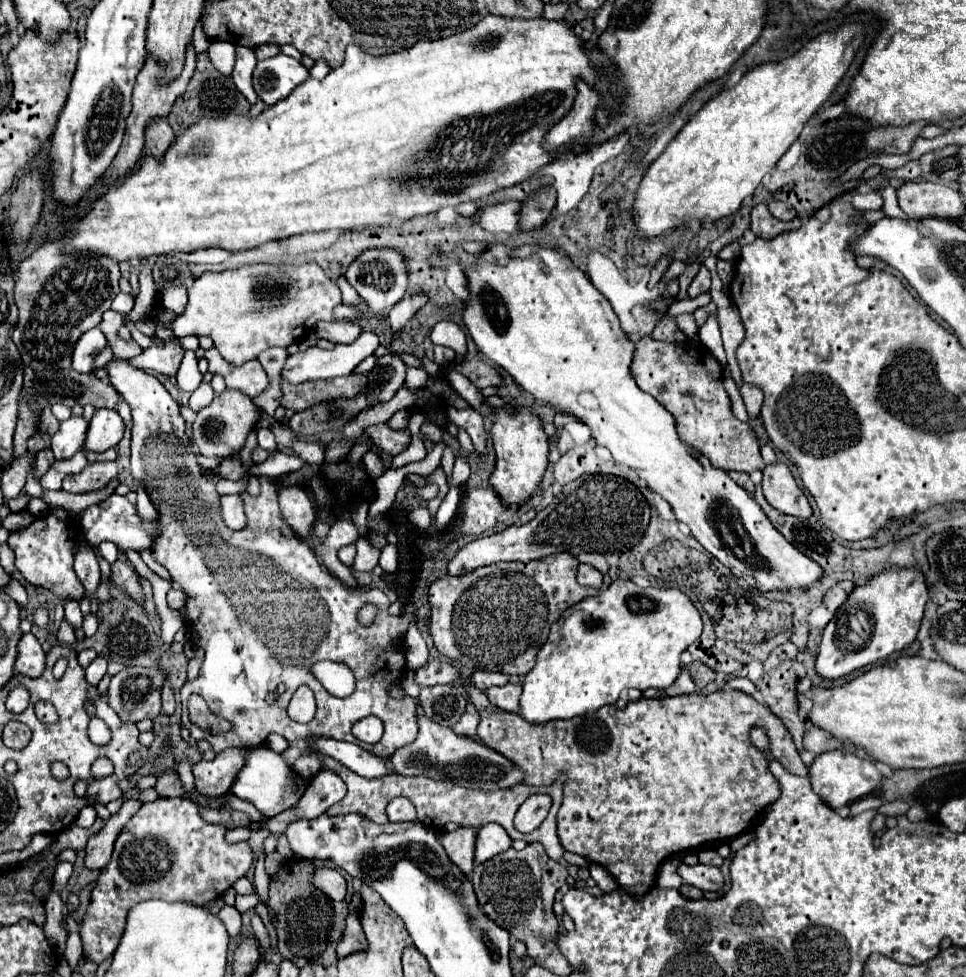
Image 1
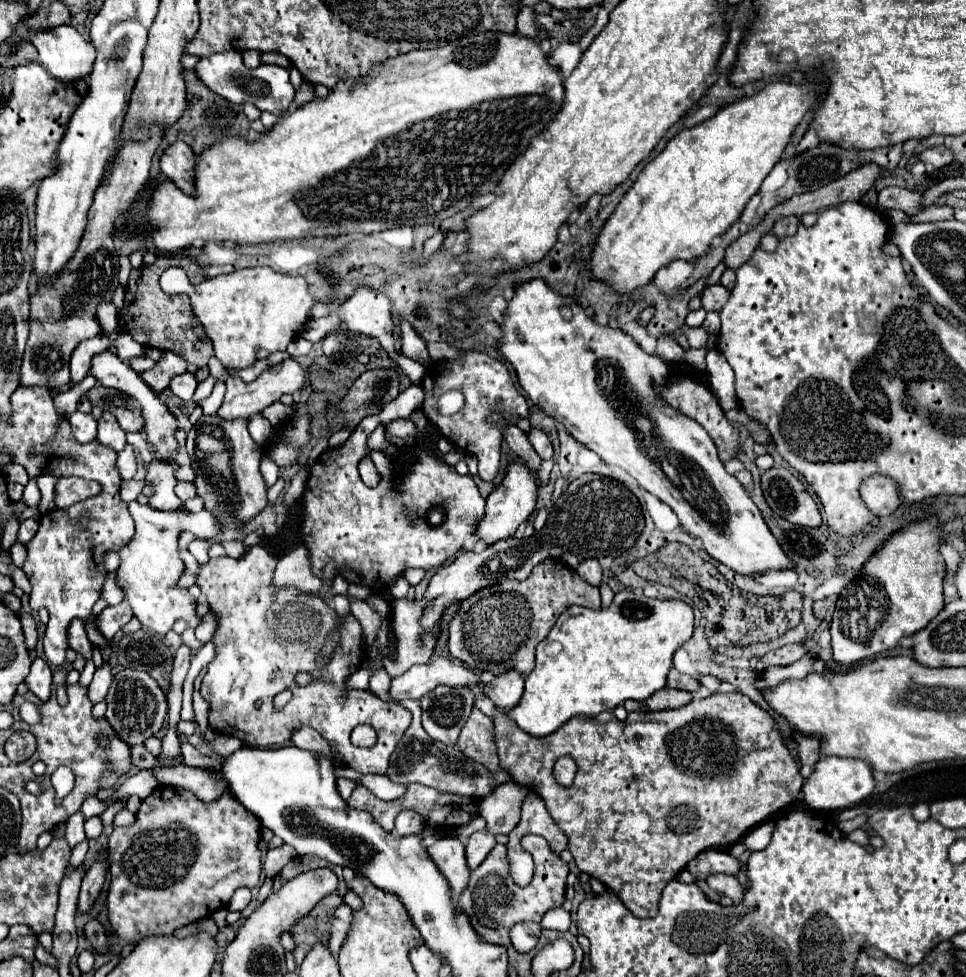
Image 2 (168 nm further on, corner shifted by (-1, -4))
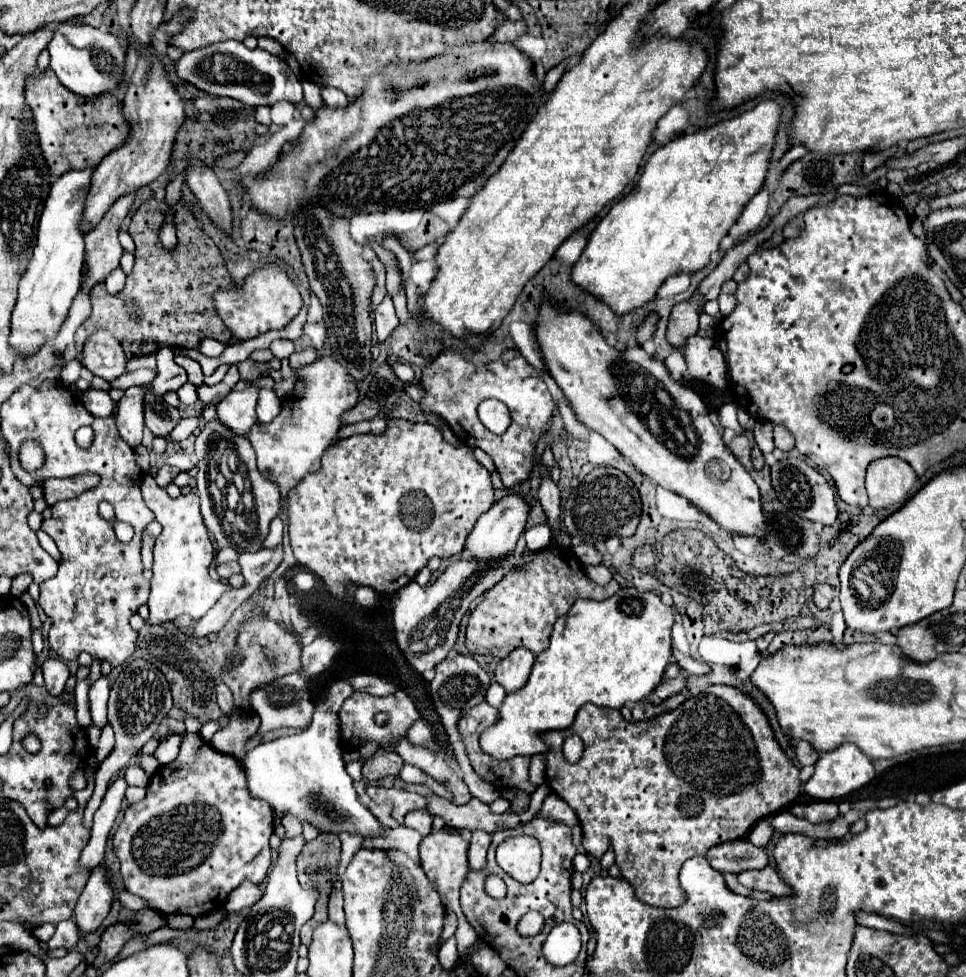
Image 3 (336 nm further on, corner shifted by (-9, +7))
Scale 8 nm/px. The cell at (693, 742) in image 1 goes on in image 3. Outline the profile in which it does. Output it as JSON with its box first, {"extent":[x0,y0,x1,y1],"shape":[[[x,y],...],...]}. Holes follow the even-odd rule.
{"extent":[544,685,800,907],"shape":[[[714,685],[704,695],[690,697],[686,703],[682,703],[672,713],[662,713],[660,717],[654,717],[650,721],[640,721],[640,723],[636,723],[636,721],[626,723],[622,719],[620,711],[604,709],[604,707],[596,707],[592,703],[586,703],[578,711],[576,721],[570,729],[550,731],[544,735],[544,741],[550,747],[550,751],[544,755],[548,761],[546,785],[576,811],[580,825],[582,825],[582,847],[586,849],[586,853],[592,857],[602,857],[608,849],[612,849],[616,853],[616,865],[622,869],[622,877],[628,879],[632,883],[632,887],[636,889],[636,897],[640,901],[644,901],[648,905],[656,905],[656,907],[678,907],[686,901],[686,895],[678,883],[678,873],[680,873],[680,867],[684,865],[686,859],[690,859],[694,855],[706,855],[708,849],[714,845],[746,837],[746,833],[756,825],[756,821],[782,811],[800,793],[800,779],[798,779],[800,771],[792,765],[792,761],[784,755],[784,751],[776,743],[766,715],[760,711],[760,707],[748,695],[744,695],[738,689],[728,687],[728,685]],[[572,733],[584,741],[584,759],[580,759],[580,763],[566,763],[566,759],[562,755],[562,743]]]}

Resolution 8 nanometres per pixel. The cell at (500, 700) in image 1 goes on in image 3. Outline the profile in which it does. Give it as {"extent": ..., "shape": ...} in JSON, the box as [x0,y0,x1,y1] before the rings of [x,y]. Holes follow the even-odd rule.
{"extent":[494,647,534,693],"shape":[[[518,647],[514,649],[506,659],[502,659],[494,671],[496,675],[496,681],[510,693],[510,691],[516,691],[520,689],[528,675],[530,675],[530,669],[534,665],[534,655],[532,651],[528,651],[526,647]]]}

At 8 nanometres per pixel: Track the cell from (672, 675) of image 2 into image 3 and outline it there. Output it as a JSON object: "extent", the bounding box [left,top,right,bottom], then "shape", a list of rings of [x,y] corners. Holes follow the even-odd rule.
{"extent":[648,663,686,705],"shape":[[[670,663],[662,675],[662,681],[658,683],[658,687],[648,695],[648,701],[652,705],[658,705],[662,701],[666,701],[668,697],[680,693],[686,687],[686,677],[682,675],[680,667],[676,663]]]}

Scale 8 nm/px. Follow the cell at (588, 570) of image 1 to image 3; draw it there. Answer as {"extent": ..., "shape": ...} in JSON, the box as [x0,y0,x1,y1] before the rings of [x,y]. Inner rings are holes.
{"extent":[572,543,602,567],"shape":[[[580,543],[580,545],[576,545],[576,547],[572,549],[572,551],[576,553],[576,557],[580,559],[580,563],[582,563],[584,567],[588,567],[588,565],[598,565],[598,563],[602,563],[602,553],[600,553],[598,549],[594,549],[592,545]]]}

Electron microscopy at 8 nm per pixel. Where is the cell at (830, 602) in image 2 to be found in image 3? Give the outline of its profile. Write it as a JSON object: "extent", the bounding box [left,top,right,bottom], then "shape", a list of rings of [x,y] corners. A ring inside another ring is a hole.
{"extent":[812,585,834,609],"shape":[[[814,585],[812,587],[812,601],[818,609],[828,609],[834,589],[830,585]]]}

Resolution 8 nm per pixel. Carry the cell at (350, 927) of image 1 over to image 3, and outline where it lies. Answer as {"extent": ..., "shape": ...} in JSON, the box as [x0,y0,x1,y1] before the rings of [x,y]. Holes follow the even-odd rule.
{"extent":[330,887,344,925],"shape":[[[338,887],[330,893],[330,921],[344,925],[344,909],[342,909],[342,891]]]}

